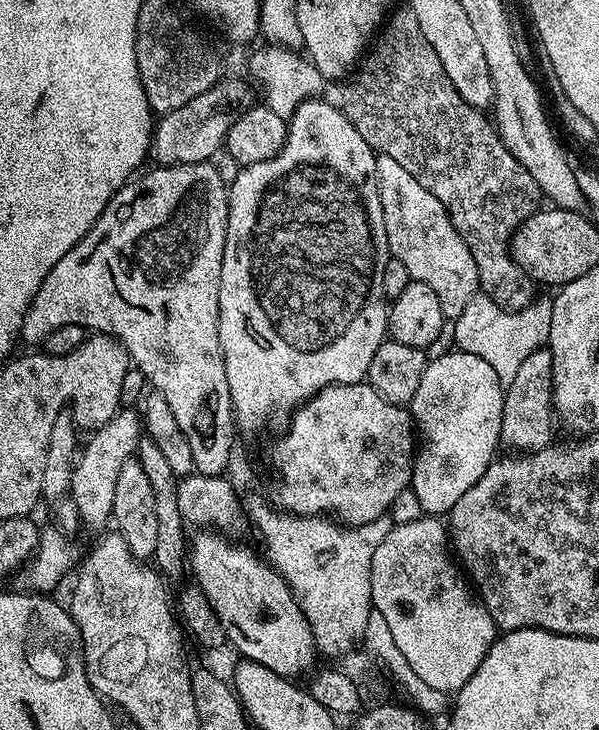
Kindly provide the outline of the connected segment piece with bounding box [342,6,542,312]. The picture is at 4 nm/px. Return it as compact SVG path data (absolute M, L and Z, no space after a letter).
M400 6L400 9L398 8L385 19L382 27L377 31L374 39L371 41L366 55L361 59L355 71L351 73L347 83L343 85L345 88L342 111L346 114L346 118L350 118L354 130L358 130L358 134L362 134L362 138L366 138L366 142L372 148L373 152L394 158L394 162L399 162L407 172L414 174L414 178L418 178L418 182L422 186L426 186L426 190L430 190L430 194L434 194L434 198L438 198L438 202L442 202L442 206L448 211L448 217L454 226L454 230L458 234L462 234L462 242L466 242L466 246L478 266L480 292L485 296L489 296L502 310L506 310L507 312L522 310L527 304L532 303L534 297L537 295L536 291L538 291L538 288L533 280L521 270L518 262L512 260L511 243L512 236L516 233L520 223L526 218L530 218L541 207L542 193L538 182L534 182L534 178L530 178L530 170L526 170L526 166L522 166L522 162L518 162L518 158L514 158L514 154L510 154L508 147L500 141L493 123L489 119L487 121L484 118L485 113L479 108L470 107L460 97L458 90L452 85L450 78L446 76L446 70L442 70L442 62L438 62L438 54L434 54L434 46L430 46L430 42L426 42L426 38L422 34L422 26L418 26L418 18L414 18L414 14L408 7Z

